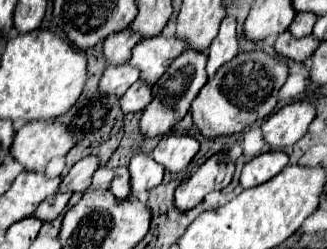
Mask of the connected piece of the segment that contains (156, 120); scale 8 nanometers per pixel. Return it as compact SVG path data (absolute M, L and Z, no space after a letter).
M186 49L182 55L178 55L172 65L166 69L166 73L154 83L154 101L144 109L140 129L146 137L156 137L158 133L170 133L170 129L188 113L194 97L198 91L206 85L208 73L206 73L208 53L206 51L194 51Z

